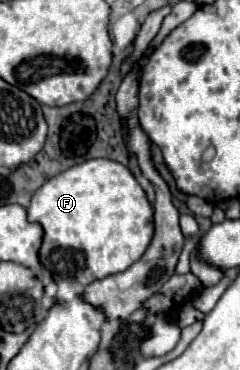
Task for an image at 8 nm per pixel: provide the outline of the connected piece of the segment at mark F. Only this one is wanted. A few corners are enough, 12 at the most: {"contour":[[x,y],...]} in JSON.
{"contour":[[127,166],[67,168],[33,194],[41,266],[87,286],[153,238]]}

